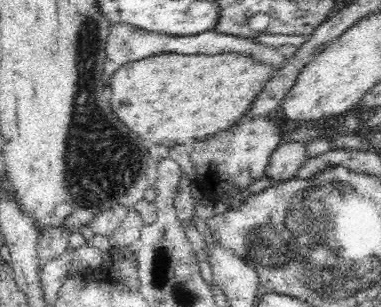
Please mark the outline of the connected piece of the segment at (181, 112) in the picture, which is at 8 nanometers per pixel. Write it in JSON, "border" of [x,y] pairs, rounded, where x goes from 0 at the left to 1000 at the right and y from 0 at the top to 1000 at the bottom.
{"border":[[[614,166],[562,179],[512,176],[491,182],[483,176],[417,176],[391,189],[375,189],[375,195],[333,202],[328,212],[318,215],[318,221],[291,248],[291,296],[283,303],[281,319],[307,384],[328,401],[339,420],[360,433],[360,440],[375,446],[375,456],[388,456],[396,469],[449,482],[459,476],[459,469],[496,472],[499,463],[512,453],[551,446],[572,430],[596,423],[606,407],[638,388],[638,371],[648,368],[648,358],[656,358],[659,332],[667,332],[669,319],[680,316],[685,293],[698,280],[698,267],[706,267],[722,238],[719,202],[669,199],[669,189],[659,186],[659,179]]]}

